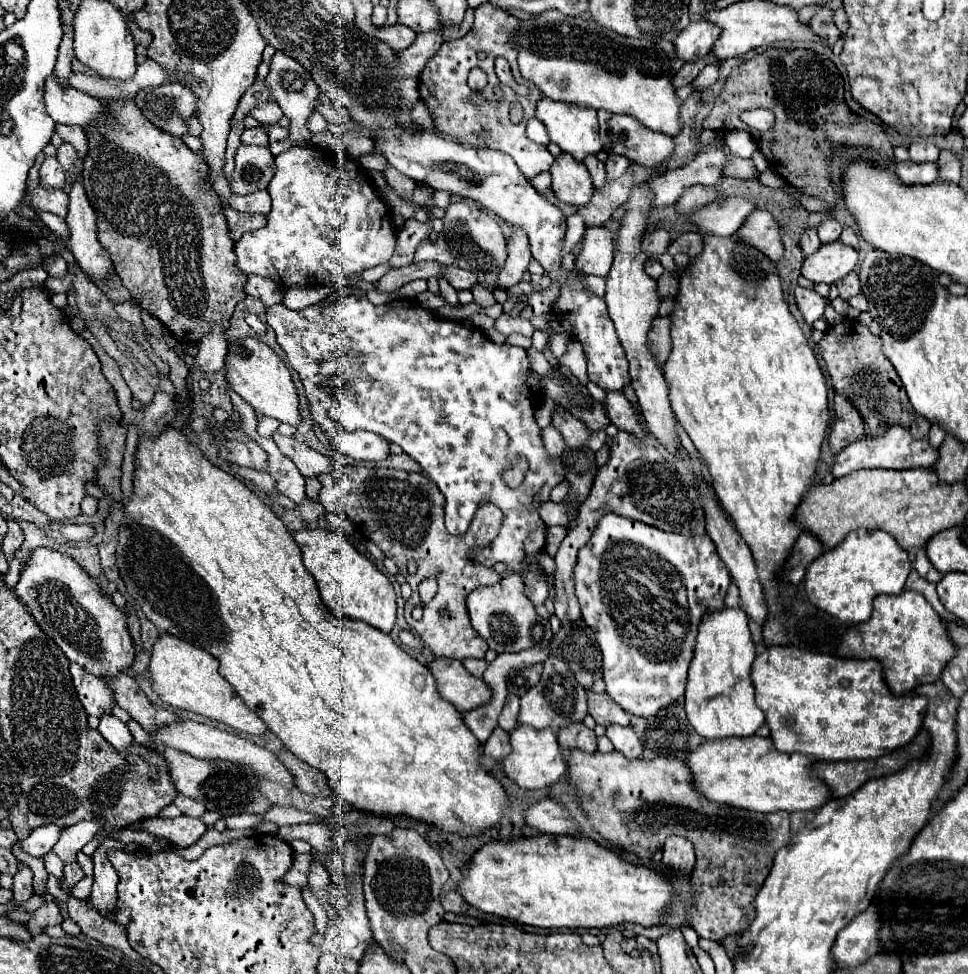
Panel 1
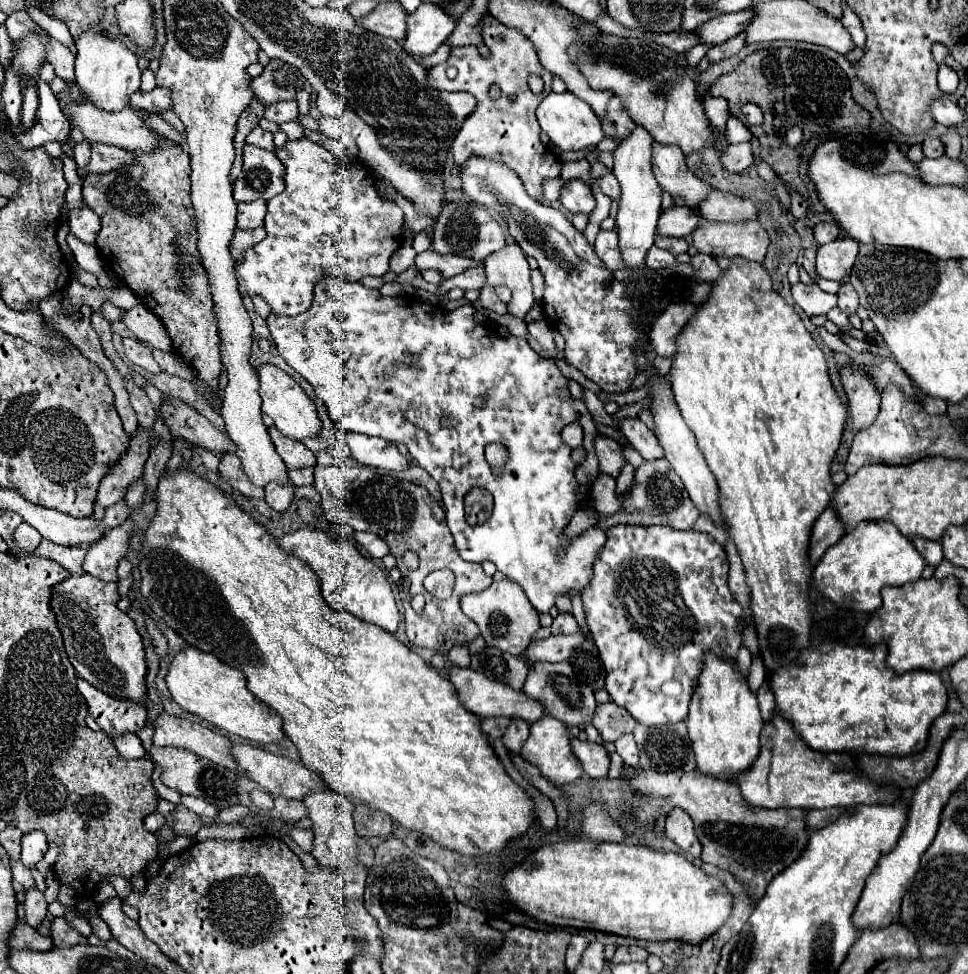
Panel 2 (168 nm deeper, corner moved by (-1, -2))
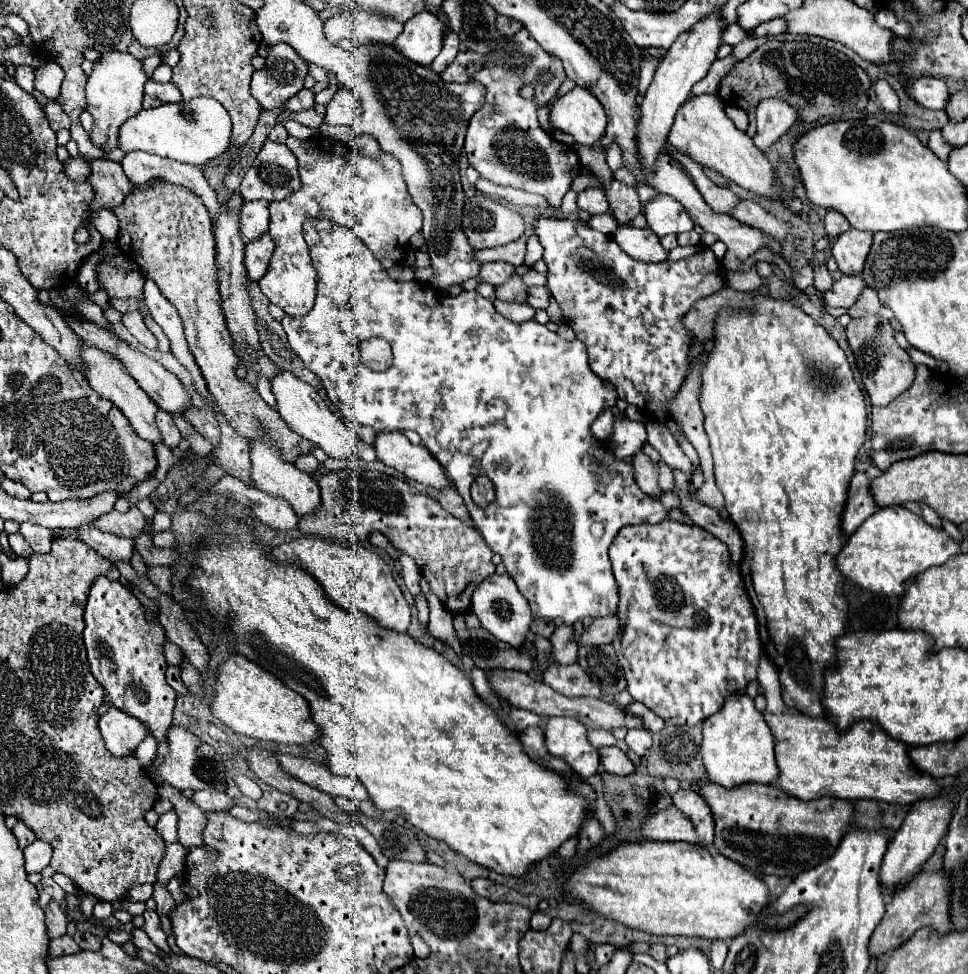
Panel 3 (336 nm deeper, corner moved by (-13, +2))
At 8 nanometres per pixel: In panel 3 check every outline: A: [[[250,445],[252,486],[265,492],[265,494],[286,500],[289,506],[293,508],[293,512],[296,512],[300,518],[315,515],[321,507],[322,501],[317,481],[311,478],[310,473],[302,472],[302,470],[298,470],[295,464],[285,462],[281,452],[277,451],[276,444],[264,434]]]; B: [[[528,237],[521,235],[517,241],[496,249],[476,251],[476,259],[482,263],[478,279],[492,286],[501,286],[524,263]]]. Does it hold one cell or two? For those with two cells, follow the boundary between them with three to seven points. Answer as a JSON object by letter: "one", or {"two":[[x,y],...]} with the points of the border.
{"A":"one","B":{"two":[[482,263],[500,259],[516,266]]}}

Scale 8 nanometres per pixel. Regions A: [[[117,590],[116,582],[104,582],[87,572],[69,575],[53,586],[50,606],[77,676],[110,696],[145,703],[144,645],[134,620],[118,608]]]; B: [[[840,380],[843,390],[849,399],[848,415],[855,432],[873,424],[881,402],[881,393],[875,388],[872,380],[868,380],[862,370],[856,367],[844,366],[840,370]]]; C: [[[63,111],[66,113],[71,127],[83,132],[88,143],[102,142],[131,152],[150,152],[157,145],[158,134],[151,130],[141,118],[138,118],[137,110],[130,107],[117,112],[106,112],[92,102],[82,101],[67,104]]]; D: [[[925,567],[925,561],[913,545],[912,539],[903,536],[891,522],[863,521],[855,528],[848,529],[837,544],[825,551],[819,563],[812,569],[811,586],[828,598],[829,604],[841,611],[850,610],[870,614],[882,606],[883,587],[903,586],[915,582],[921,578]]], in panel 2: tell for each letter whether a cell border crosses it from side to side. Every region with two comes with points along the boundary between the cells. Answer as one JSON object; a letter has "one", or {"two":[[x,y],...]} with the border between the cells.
{"A":"one","B":"one","C":"one","D":"one"}

